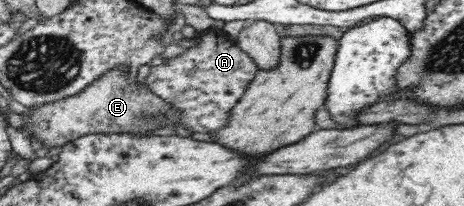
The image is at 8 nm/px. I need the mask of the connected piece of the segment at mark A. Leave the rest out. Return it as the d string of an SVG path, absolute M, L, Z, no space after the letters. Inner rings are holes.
M216 28L196 31L196 46L178 57L150 66L143 83L147 88L179 111L179 125L191 133L209 133L228 125L232 107L240 101L248 84L259 70L254 60L240 46Z

